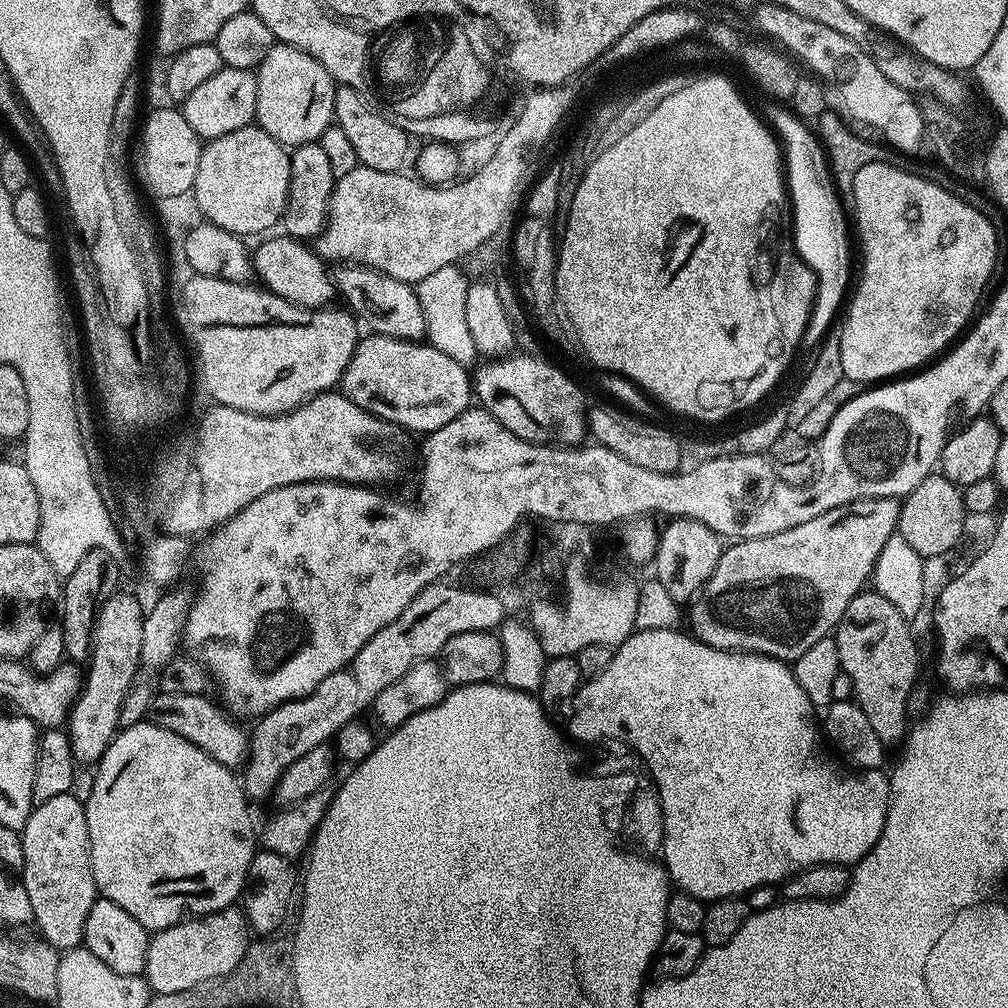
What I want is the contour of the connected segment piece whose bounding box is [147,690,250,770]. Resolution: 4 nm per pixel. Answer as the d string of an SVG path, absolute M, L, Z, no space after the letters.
M157 691L148 707L147 719L162 726L162 730L170 730L170 734L178 734L178 738L186 738L186 742L194 742L194 746L210 754L214 762L233 770L239 769L248 755L249 733L243 732L223 707L220 709L206 697L204 694Z

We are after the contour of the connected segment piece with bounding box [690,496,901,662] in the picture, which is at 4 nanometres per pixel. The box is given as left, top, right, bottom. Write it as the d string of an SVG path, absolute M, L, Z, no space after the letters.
M867 496L865 500L855 500L844 508L835 508L826 514L818 514L818 518L810 518L810 522L802 522L802 526L794 526L794 530L782 530L778 534L770 534L762 538L738 540L729 543L721 551L718 566L714 566L714 574L710 574L708 581L700 587L700 591L696 593L691 601L691 635L704 644L709 644L715 648L726 648L733 652L757 652L759 656L769 656L775 660L794 662L802 654L806 654L806 650L810 650L810 646L814 646L814 642L830 635L840 619L843 618L843 612L846 610L847 604L862 591L862 587L865 585L863 583L869 581L883 546L886 545L892 534L897 531L900 522L900 506L901 501L890 496Z

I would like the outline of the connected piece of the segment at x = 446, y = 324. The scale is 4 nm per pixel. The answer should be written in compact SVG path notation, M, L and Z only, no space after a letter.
M451 264L442 266L442 270L434 270L434 274L422 278L414 287L418 302L422 306L427 343L433 348L442 350L442 354L447 354L449 358L454 358L454 362L472 366L477 363L478 353L474 340L470 338L469 327L466 326L466 290L470 280L458 269L459 267Z

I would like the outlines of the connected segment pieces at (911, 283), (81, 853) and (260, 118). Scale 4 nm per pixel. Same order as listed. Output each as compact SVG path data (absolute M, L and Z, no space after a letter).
M870 162L870 166L862 166L862 170L854 174L854 186L850 197L850 203L856 207L856 228L860 231L860 244L864 247L864 273L860 276L860 285L857 286L856 293L852 292L847 301L848 313L845 314L844 322L839 325L839 328L841 330L842 370L847 379L856 380L862 386L911 373L927 365L933 358L939 357L969 327L970 321L977 315L976 303L979 302L980 295L983 294L984 287L987 286L988 279L991 278L992 271L996 268L997 225L991 224L974 206L970 206L950 190L921 176L919 171L907 172L906 169L900 167L899 163L887 164L886 162Z
M67 792L33 807L26 829L26 871L22 879L30 898L34 928L40 931L37 933L57 950L81 947L86 914L98 899L81 797L79 800L76 794Z
M273 43L256 73L256 118L255 123L270 138L274 138L285 146L310 144L319 141L321 134L334 122L334 94L338 87L335 80L310 54L295 48L293 44Z

